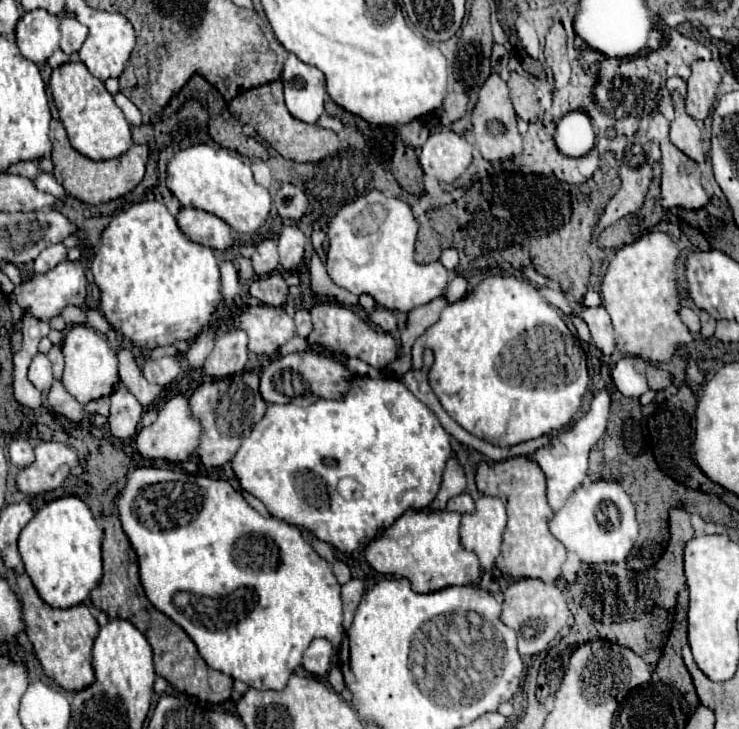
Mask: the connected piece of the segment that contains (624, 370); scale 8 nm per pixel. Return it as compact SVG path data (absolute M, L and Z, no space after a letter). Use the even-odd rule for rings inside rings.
M624 358L624 360L620 360L620 362L616 364L616 368L612 370L612 382L614 382L614 386L616 386L622 394L626 394L625 397L640 398L644 392L648 392L646 376L640 374L640 372L632 366L632 360L628 360L628 358Z

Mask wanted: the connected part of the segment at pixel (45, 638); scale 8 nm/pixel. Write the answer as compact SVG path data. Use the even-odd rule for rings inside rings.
M28 574L18 576L18 590L24 602L24 620L28 626L28 640L34 646L34 652L44 668L44 672L64 690L78 692L88 688L94 682L92 670L92 644L98 636L98 622L90 614L88 606L78 604L66 610L50 608L36 592Z

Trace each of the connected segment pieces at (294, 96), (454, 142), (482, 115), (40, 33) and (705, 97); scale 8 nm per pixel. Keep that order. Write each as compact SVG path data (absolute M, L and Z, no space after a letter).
M288 54L282 84L288 112L302 122L316 122L324 114L326 80L324 74L310 64L304 64L294 54Z
M450 128L432 134L420 150L420 164L424 174L440 182L452 184L458 180L472 162L472 144Z
M492 74L478 94L478 104L472 112L472 124L474 124L474 140L476 148L480 150L482 158L488 162L504 160L522 154L522 136L516 126L516 112L508 96L508 86L504 80L500 80L498 74Z
M30 10L16 22L16 46L20 54L42 66L58 50L60 20L46 10Z
M696 60L692 64L692 74L688 78L688 98L686 110L694 120L704 120L716 100L716 90L720 84L720 72L714 62Z

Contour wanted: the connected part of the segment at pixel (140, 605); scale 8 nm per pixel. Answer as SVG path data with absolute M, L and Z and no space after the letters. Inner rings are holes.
M112 516L106 522L104 542L102 542L102 558L104 558L104 576L102 576L100 586L94 588L90 594L92 604L96 608L104 610L110 620L114 620L114 618L130 620L142 634L146 634L148 642L154 650L154 666L156 666L158 676L166 678L180 692L192 694L204 702L212 702L212 704L226 702L232 694L232 678L218 672L218 670L208 668L204 658L198 656L198 650L196 650L196 644L192 642L192 638L176 622L172 622L166 614L162 614L160 610L156 610L150 604L150 600L146 598L142 584L140 584L138 566L136 566L136 562L138 562L136 552L130 546L130 540L124 534L120 520L116 516Z

